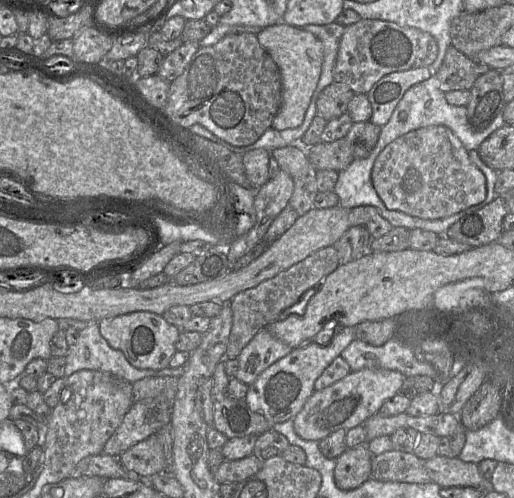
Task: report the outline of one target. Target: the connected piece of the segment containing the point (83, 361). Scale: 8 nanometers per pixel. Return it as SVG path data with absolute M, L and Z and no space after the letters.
M88 323L85 328L80 330L77 342L74 345L69 346L65 359L66 365L63 377L65 379L80 370L98 370L110 373L129 383L134 383L145 377L174 376L179 378L184 373L184 366L177 368L167 367L161 370L135 368L128 362L121 351L109 346L107 341L102 337L97 323Z

